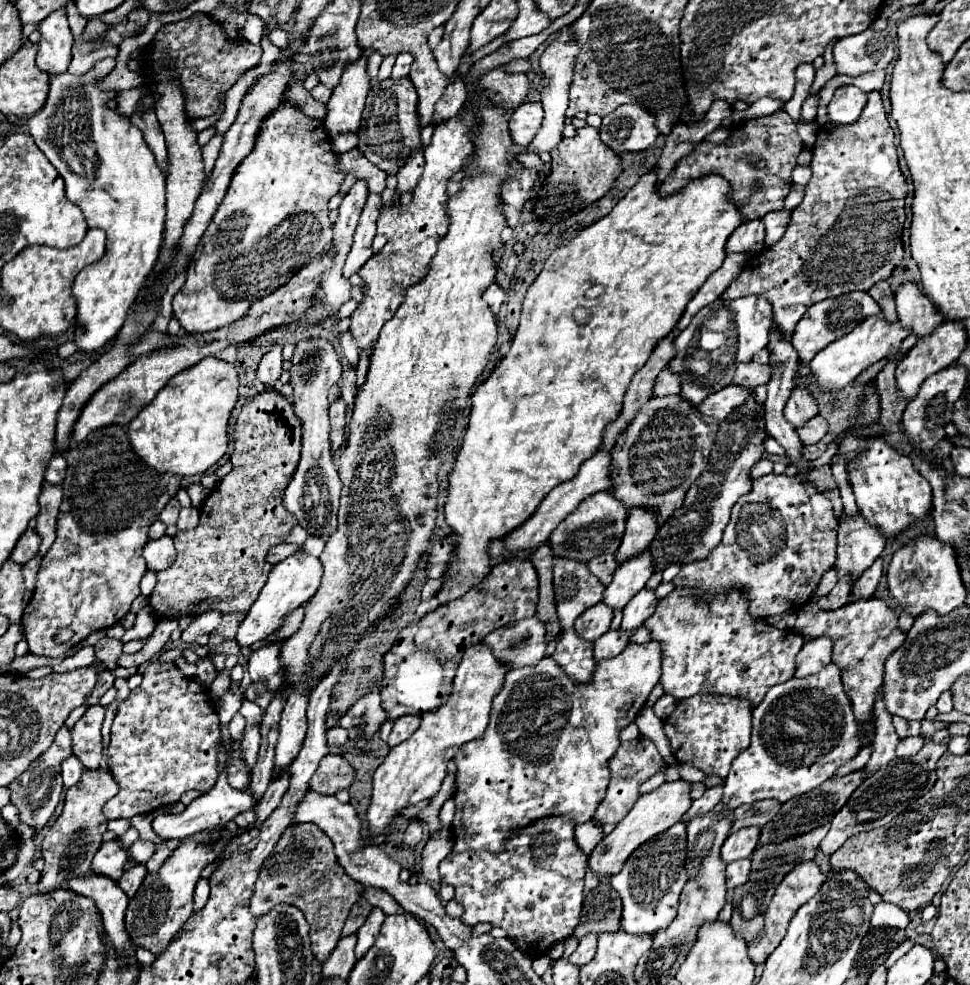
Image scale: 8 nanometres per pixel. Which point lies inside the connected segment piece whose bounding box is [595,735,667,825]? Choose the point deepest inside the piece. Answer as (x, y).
(635, 761)

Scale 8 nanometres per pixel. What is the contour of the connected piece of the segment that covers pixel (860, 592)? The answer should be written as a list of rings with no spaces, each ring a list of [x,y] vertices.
[[[877,559],[877,561],[857,579],[857,583],[855,583],[855,587],[851,589],[851,595],[849,595],[851,601],[855,601],[855,599],[869,599],[869,597],[875,593],[879,579],[881,579],[881,559]]]

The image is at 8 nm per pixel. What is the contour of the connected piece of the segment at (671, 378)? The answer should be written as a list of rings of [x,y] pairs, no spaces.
[[[663,369],[661,375],[655,381],[653,397],[667,397],[667,395],[677,395],[681,391],[681,377],[675,371]]]

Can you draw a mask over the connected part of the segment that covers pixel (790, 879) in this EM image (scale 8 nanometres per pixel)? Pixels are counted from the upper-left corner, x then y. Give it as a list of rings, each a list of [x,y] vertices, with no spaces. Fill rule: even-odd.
[[[799,863],[791,873],[787,873],[787,877],[781,881],[781,885],[777,887],[771,903],[769,903],[769,909],[765,913],[765,925],[763,925],[763,931],[757,935],[757,941],[753,941],[749,947],[749,957],[755,965],[761,965],[767,961],[767,957],[777,949],[777,945],[783,941],[785,933],[787,933],[787,927],[789,927],[789,921],[793,919],[793,915],[797,913],[797,909],[809,901],[819,889],[821,885],[827,881],[827,877],[821,873],[821,869],[815,865],[815,863]]]

